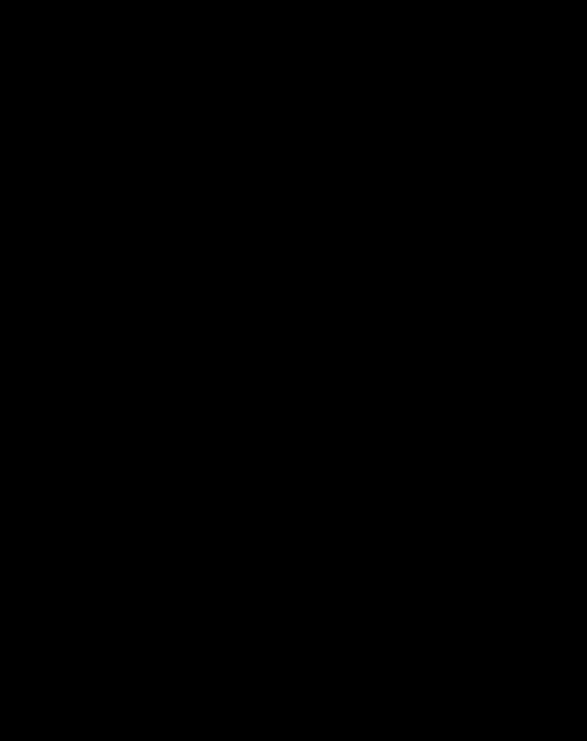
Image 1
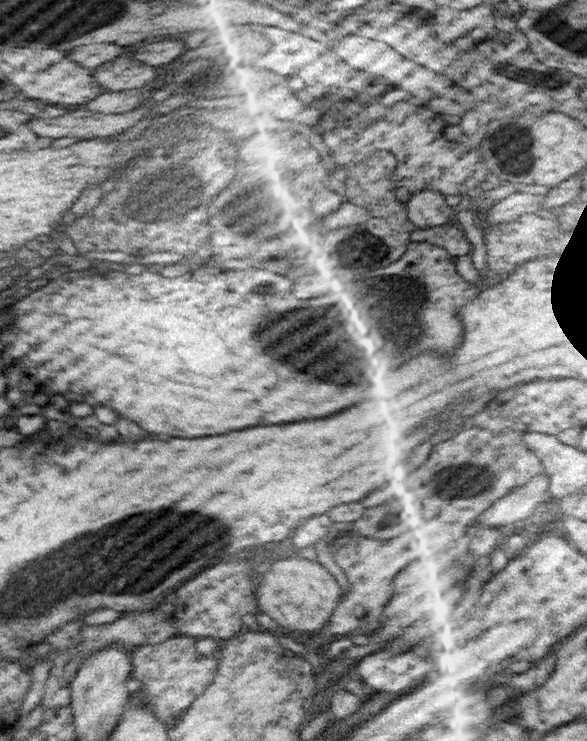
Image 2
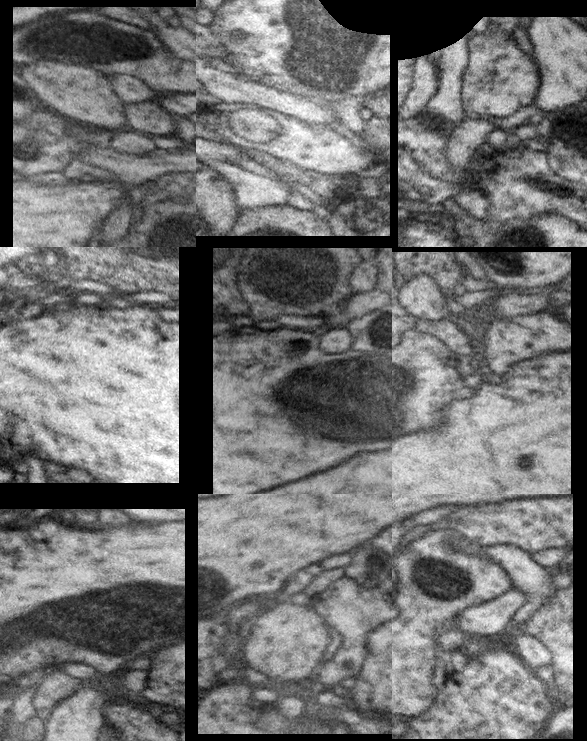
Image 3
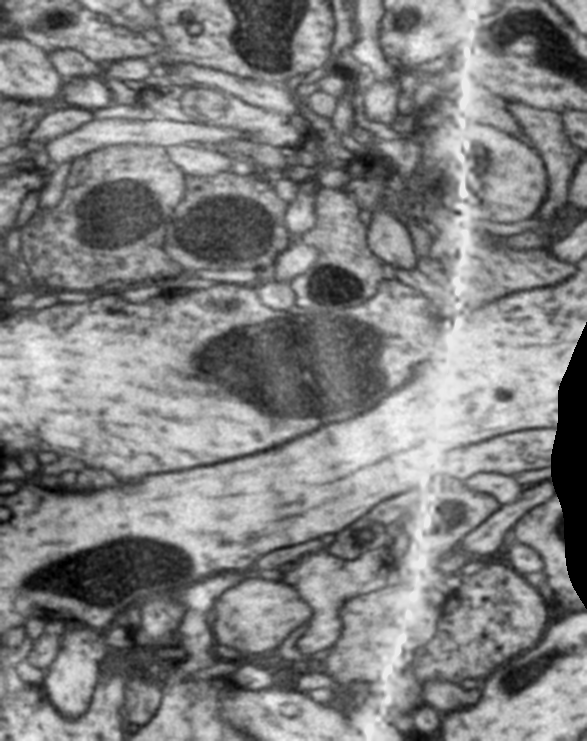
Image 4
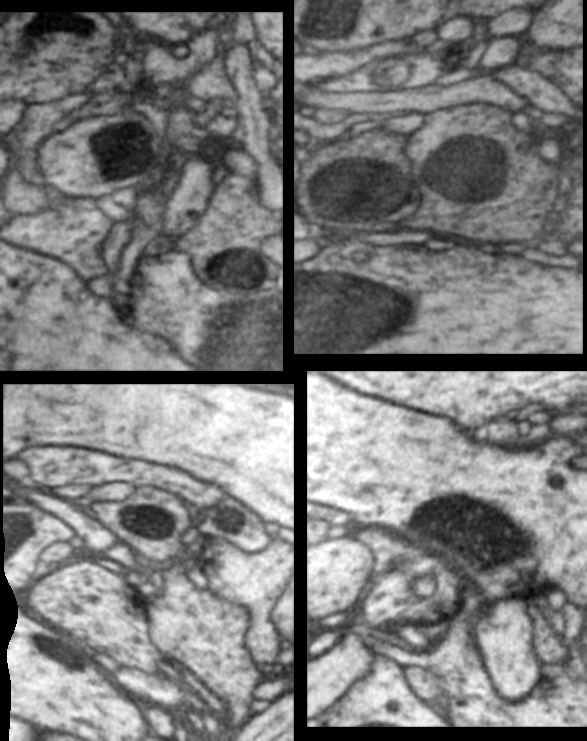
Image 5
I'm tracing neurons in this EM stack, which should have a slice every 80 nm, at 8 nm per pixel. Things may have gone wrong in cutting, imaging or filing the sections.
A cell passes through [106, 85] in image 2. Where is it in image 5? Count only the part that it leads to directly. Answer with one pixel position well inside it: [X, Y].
[502, 52]

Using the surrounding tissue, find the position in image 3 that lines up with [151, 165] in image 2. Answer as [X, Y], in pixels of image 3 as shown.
[174, 215]

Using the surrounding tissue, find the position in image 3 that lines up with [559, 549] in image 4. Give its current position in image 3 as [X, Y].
[567, 641]

